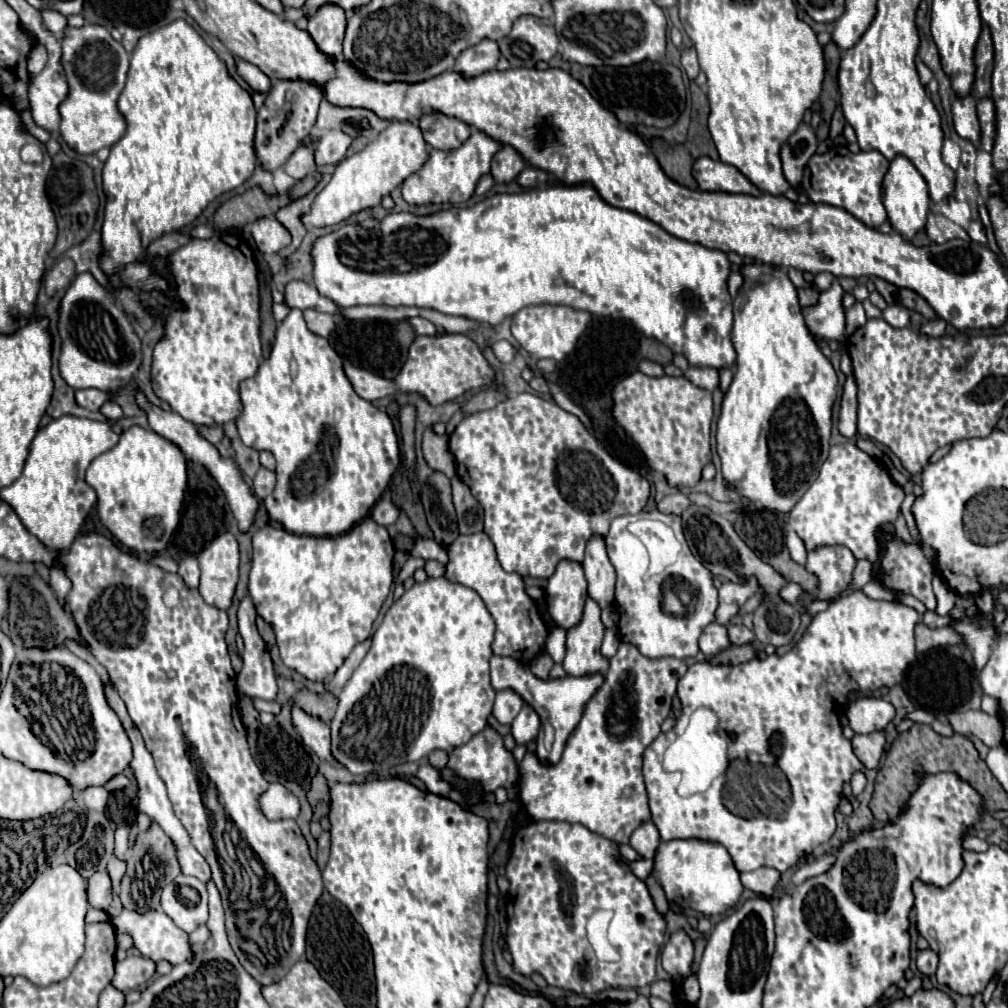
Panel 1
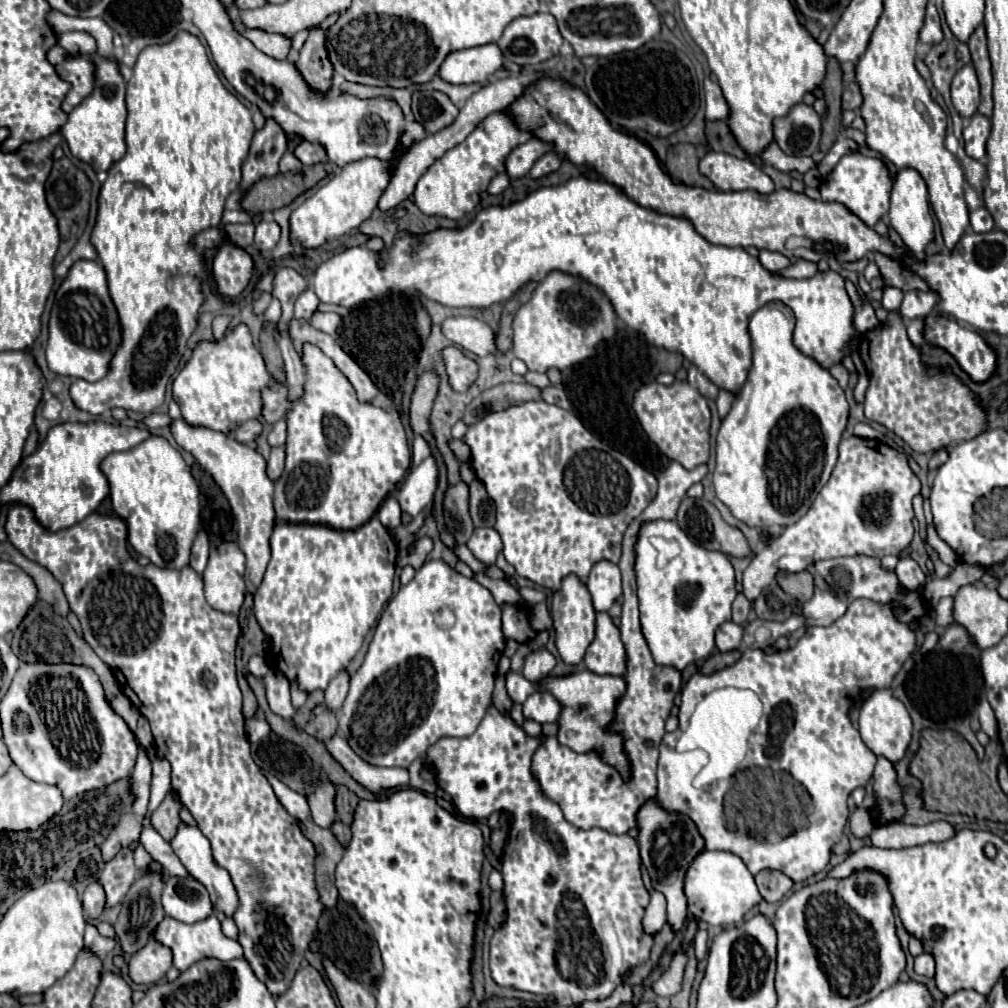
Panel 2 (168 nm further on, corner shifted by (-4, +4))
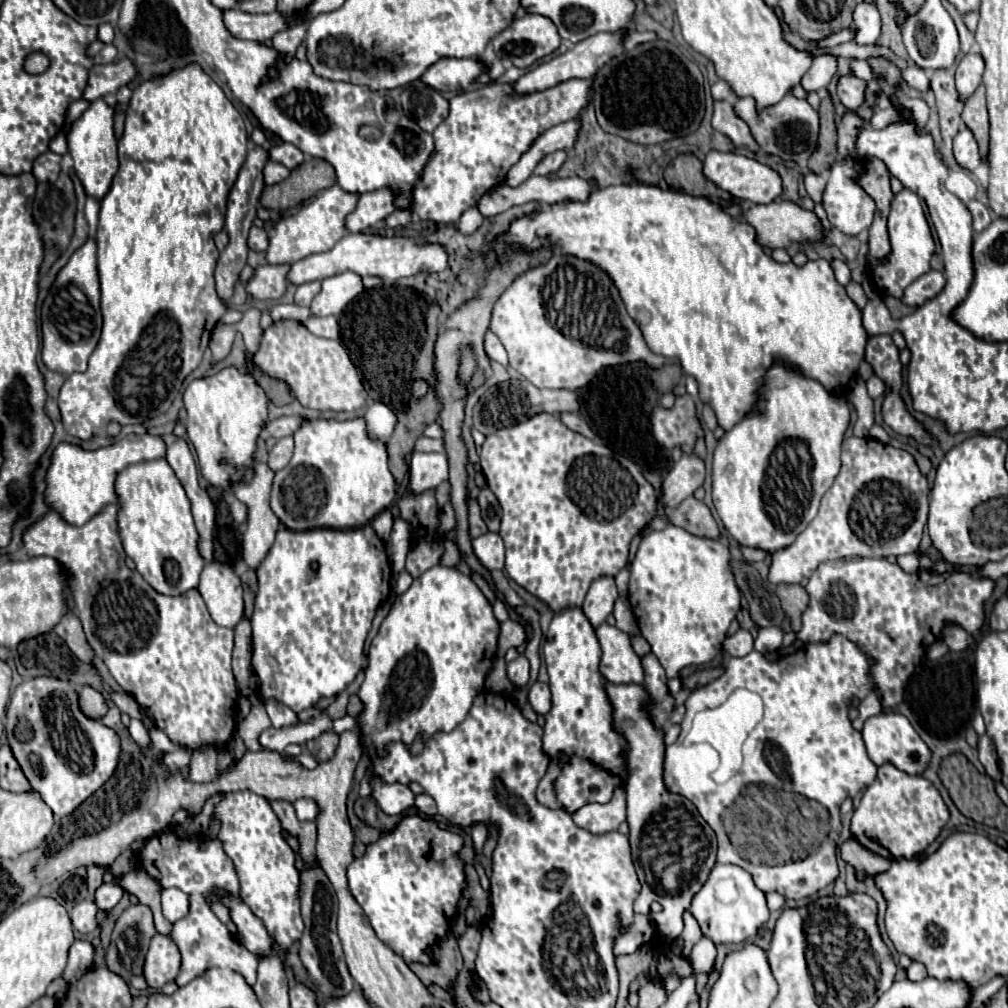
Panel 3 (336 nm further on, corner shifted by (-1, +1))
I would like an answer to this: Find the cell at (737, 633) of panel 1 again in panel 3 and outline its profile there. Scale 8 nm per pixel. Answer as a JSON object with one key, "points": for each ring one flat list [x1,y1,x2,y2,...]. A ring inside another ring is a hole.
{"points":[[779,627,759,629,759,635,755,639,755,649,759,653,771,653,771,651,779,649,781,641,783,641,783,631]]}

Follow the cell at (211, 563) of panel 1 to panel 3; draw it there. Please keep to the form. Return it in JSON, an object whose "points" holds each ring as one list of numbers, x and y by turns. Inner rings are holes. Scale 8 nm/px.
{"points":[[207,563,201,573,199,593,217,625,233,629,243,617,243,587,229,565]]}

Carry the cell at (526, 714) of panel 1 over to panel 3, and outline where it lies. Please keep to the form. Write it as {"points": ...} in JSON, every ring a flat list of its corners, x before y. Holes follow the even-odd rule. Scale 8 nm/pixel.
{"points":[[537,681,531,689,529,689,529,701,533,705,533,709,539,713,539,715,545,715,549,709,551,709,551,691,549,691,549,685,547,683,541,683]]}

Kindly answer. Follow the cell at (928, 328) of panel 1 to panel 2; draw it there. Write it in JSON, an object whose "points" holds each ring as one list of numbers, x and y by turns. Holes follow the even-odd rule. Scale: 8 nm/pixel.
{"points":[[924,318,910,320,910,322,906,324,906,328,908,328,908,338,912,340,912,344,916,344,916,346,924,346,924,342,926,342,926,336,924,336,926,322,924,322]]}

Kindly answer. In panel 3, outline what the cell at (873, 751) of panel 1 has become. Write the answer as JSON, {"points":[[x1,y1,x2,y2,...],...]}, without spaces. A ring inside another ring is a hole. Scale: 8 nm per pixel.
{"points":[[887,763,879,767,877,779,865,789,861,803,851,819,851,835,863,847,867,847,867,839,875,841,879,847,867,849,889,861,913,859,939,837,947,821,949,809,931,781,919,775,907,775]]}

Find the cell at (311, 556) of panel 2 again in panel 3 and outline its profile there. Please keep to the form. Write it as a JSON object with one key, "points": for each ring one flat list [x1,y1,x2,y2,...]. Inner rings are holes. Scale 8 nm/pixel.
{"points":[[371,525,359,529,313,529,313,531,289,531,281,527,273,547,263,563,257,567,259,591,255,597,255,609,251,615,253,625,253,657,251,667,259,677,257,693,263,701,275,699,295,713,315,707,323,697,337,697,367,667,367,655,363,651,367,633,377,611,377,605,385,599,383,587,389,587,391,565,385,553,383,541,375,535]]}

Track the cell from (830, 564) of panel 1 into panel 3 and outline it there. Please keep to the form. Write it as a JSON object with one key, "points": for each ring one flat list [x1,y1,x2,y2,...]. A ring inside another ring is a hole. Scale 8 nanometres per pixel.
{"points":[[853,557,825,561,805,585,809,607,803,613,803,627,795,637,803,643,827,643,831,635,841,633,857,643,873,659,869,667,873,689,881,695,885,709,893,709,901,703,903,687,921,663,921,657,941,639,947,625,957,623,971,635,981,633,985,601,991,597,993,587,993,579,973,577,965,571,931,573,919,569,911,575,887,559]]}

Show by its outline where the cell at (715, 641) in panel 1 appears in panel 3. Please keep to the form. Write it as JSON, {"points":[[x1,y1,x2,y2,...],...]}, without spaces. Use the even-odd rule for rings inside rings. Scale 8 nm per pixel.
{"points":[[739,629,733,637,725,639,723,647,731,657,745,657,747,653,753,651,753,635,745,629]]}

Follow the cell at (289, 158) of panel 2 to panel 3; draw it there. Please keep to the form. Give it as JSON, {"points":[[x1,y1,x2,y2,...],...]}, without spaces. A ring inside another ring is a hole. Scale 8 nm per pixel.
{"points":[[269,161,265,163,265,185,275,185,275,183,281,183,285,177,289,177,289,169,283,167,281,163,275,163,275,161]]}

